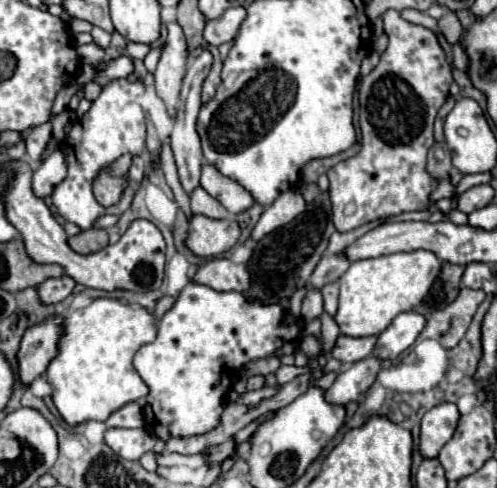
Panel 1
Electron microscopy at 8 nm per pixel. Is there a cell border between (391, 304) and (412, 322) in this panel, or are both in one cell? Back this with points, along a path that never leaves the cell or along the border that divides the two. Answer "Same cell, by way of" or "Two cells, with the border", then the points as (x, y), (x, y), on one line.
Two cells, with the border (377, 336), (390, 326), (396, 315), (418, 309)

